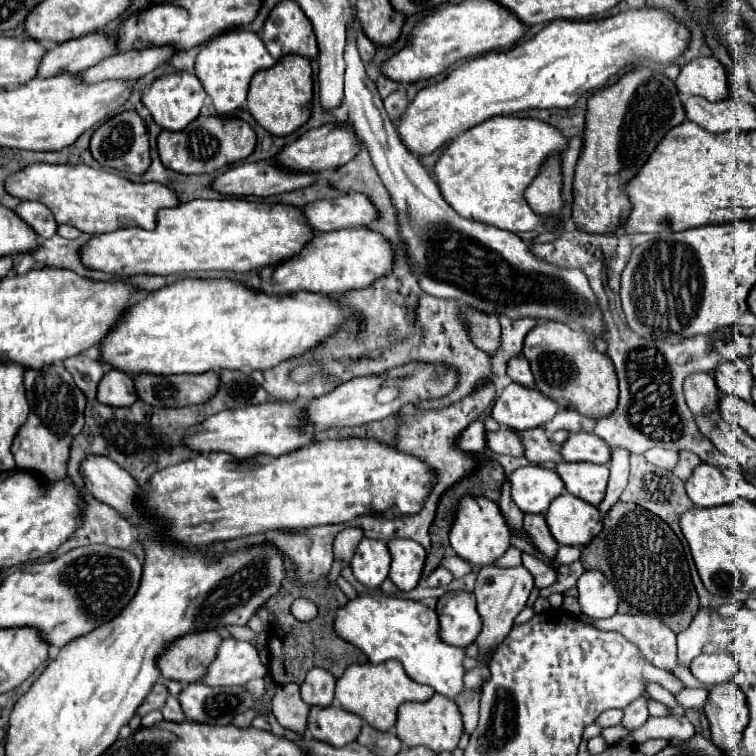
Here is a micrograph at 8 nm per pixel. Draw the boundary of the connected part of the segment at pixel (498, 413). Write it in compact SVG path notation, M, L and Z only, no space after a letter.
M509 383L493 405L493 419L509 429L535 429L555 417L559 405L539 389Z

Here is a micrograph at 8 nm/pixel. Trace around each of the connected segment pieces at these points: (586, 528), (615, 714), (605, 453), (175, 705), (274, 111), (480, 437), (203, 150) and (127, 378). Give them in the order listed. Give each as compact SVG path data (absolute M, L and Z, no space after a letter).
M559 495L545 513L551 535L559 545L587 545L601 533L601 511L573 495Z
M609 709L609 711L601 713L601 717L597 717L595 725L599 725L599 727L613 727L613 725L619 725L621 717L623 717L621 709Z
M571 433L561 445L563 461L589 461L589 463L609 463L611 449L597 435L591 433Z
M169 697L167 703L165 703L165 707L161 709L161 713L163 713L163 717L167 721L185 721L185 715L181 711L181 705L179 705L177 697Z
M301 55L281 57L273 65L273 69L261 69L257 77L253 77L249 85L247 109L255 117L255 121L265 127L273 135L289 135L299 129L311 115L309 101L313 99L313 79L311 79L311 65Z
M483 421L471 423L467 429L463 429L461 437L455 441L457 447L463 447L467 451L483 451L485 449L485 427Z
M199 115L195 121L191 121L181 133L169 133L161 131L157 137L159 155L167 169L173 169L177 173L209 173L215 175L223 167L233 165L245 157L249 157L255 149L255 131L249 123L245 123L239 117L221 117L221 115Z
M107 371L99 391L97 391L97 399L105 405L133 405L133 401L137 401L137 393L135 393L135 381L131 375L123 373L123 371Z

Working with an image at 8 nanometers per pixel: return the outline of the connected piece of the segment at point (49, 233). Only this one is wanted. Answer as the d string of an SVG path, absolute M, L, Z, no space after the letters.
M21 201L15 207L15 213L29 223L29 227L41 237L41 239L49 239L57 233L57 223L53 219L53 213L39 201Z

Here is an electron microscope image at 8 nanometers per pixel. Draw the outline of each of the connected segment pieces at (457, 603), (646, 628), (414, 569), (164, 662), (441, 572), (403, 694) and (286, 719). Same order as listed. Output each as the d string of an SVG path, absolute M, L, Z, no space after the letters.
M449 591L437 603L439 637L447 645L465 649L481 631L481 617L475 609L475 597L467 591Z
M615 615L615 617L609 617L609 619L593 619L593 625L597 629L603 629L603 631L617 631L621 633L627 641L631 641L633 645L637 645L643 653L643 657L653 665L653 667L659 667L659 669L665 669L665 671L671 671L673 675L677 675L687 687L703 687L689 671L689 667L681 665L679 659L677 659L677 643L675 643L675 633L657 617L653 615Z
M391 539L387 545L393 557L389 579L401 591L411 591L421 579L425 555L427 555L425 549L411 539Z
M217 631L187 633L165 647L157 657L157 667L165 679L195 683L205 675L209 663L215 659L219 643L221 635Z
M439 567L435 569L429 577L427 577L427 585L429 587L441 587L441 585L449 585L453 581L453 575L445 569L445 567Z
M385 661L379 665L365 663L365 665L349 665L341 679L337 679L335 699L337 703L349 711L363 717L373 729L391 731L397 717L397 707L405 701L427 701L435 695L435 691L429 685L415 683L403 669L399 661Z
M295 683L277 687L273 697L273 715L277 717L281 727L295 733L305 733L309 709L311 707L301 699L299 687Z

